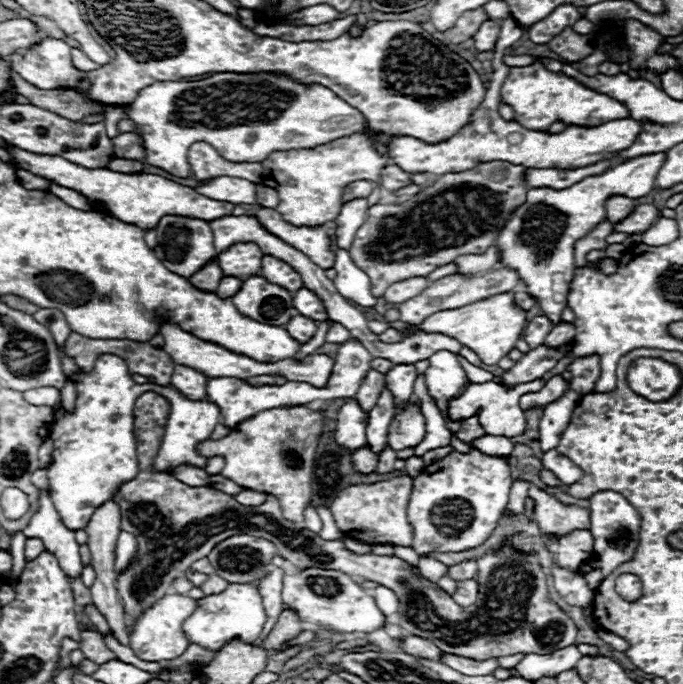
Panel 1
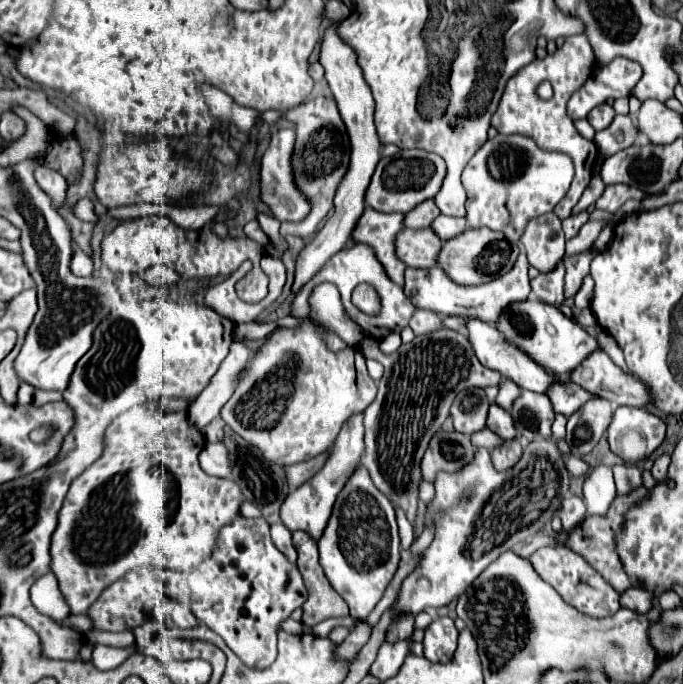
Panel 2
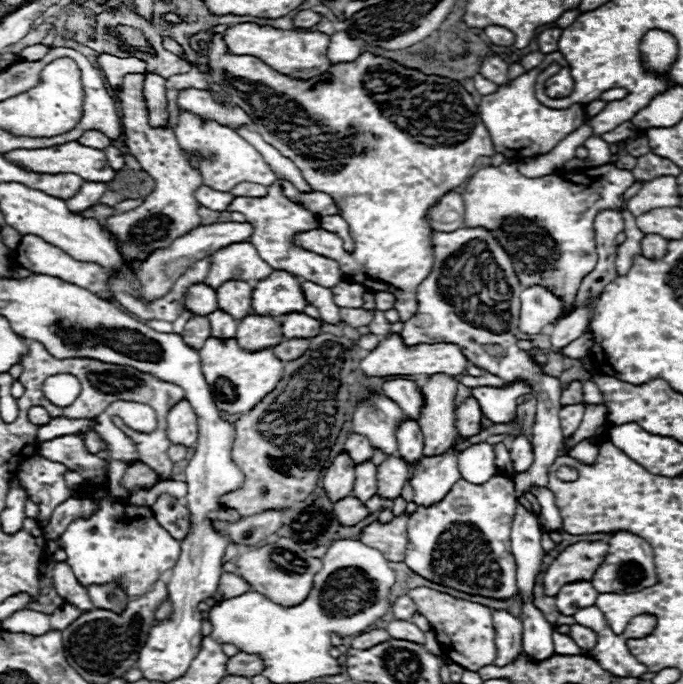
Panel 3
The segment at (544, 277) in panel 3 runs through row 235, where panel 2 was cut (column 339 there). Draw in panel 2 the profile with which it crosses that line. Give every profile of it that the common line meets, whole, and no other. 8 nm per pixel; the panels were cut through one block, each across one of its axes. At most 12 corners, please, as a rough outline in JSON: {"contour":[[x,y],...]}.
{"contour":[[358,466],[318,540],[350,616],[366,620],[400,562],[390,500]]}

